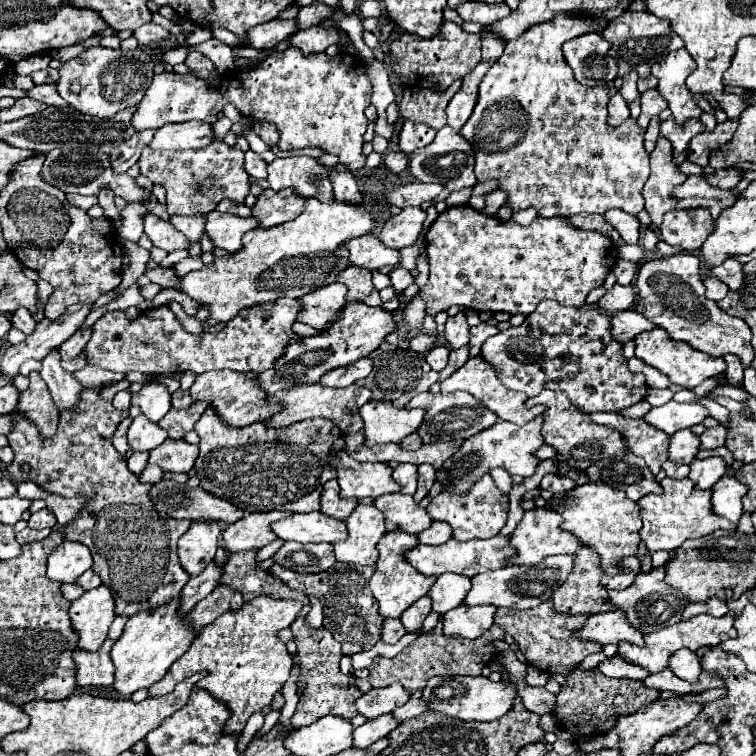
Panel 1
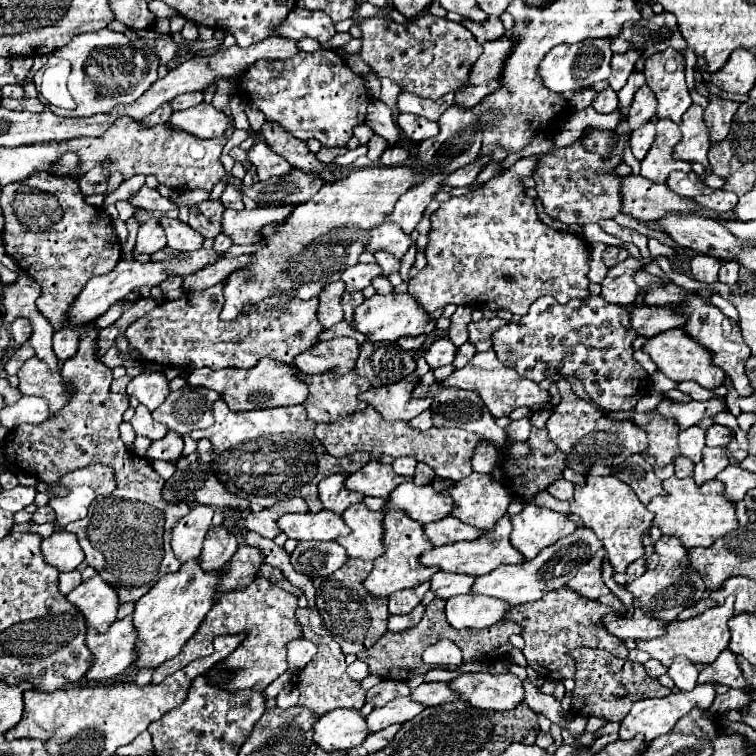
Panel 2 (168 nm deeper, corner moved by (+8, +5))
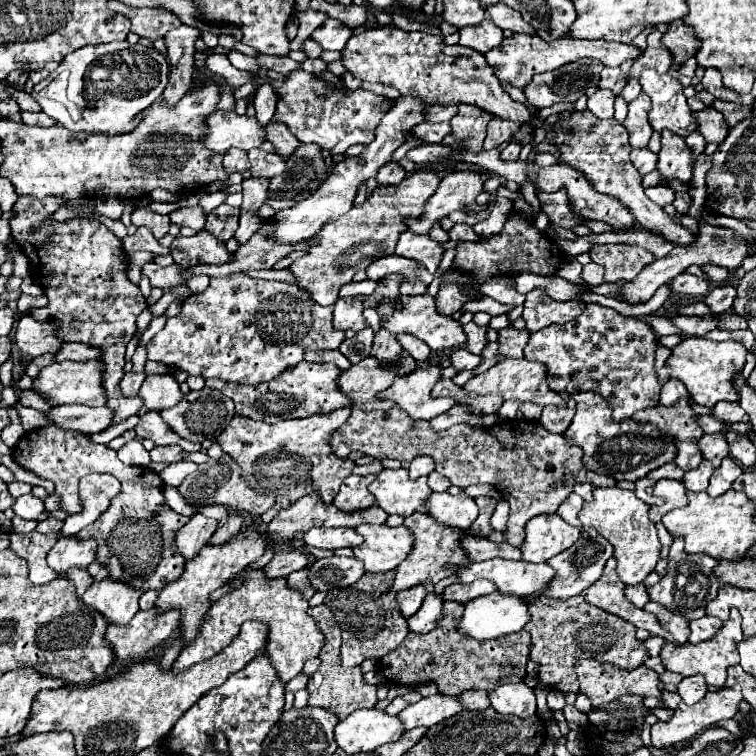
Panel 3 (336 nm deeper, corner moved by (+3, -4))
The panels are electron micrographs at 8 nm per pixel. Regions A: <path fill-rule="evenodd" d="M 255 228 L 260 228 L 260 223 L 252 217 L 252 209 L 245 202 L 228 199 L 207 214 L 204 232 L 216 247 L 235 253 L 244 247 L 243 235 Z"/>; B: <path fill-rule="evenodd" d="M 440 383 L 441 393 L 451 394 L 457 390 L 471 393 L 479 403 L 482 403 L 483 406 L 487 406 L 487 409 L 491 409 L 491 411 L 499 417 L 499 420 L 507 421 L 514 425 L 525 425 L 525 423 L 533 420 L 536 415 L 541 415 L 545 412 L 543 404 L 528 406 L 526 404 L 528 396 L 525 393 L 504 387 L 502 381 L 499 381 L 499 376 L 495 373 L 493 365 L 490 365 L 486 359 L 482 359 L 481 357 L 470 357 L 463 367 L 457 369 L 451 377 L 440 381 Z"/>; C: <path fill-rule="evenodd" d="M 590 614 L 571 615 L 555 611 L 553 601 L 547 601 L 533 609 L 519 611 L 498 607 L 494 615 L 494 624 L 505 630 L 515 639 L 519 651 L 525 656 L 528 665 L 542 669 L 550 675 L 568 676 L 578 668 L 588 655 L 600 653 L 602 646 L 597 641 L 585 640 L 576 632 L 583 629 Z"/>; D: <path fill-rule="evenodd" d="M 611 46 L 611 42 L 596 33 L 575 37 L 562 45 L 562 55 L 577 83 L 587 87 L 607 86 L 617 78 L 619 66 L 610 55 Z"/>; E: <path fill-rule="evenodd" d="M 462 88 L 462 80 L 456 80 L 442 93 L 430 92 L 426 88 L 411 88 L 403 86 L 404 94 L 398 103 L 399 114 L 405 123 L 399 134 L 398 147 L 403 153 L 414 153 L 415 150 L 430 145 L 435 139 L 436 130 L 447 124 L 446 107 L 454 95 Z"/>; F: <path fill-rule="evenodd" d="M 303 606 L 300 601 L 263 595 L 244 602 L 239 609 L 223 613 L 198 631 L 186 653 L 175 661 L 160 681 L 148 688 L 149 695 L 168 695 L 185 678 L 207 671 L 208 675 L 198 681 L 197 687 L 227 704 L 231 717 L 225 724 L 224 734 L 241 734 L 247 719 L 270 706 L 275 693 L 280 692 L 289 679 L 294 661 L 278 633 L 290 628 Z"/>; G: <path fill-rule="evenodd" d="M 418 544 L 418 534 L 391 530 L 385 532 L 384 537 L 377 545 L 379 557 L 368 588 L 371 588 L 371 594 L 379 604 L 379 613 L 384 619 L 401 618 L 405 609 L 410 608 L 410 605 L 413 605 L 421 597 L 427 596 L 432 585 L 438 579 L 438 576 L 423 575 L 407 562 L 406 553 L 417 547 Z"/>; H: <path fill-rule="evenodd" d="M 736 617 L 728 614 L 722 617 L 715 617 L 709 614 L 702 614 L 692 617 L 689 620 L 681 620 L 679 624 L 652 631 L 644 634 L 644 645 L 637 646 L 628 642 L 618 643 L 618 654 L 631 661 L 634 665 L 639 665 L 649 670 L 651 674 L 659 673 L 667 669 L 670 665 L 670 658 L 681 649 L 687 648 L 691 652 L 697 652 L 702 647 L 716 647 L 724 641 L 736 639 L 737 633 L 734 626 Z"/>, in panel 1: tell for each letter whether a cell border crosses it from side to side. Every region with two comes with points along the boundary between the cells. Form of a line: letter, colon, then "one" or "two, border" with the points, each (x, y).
A: two, border (216, 210), (230, 212), (243, 217), (251, 216)
B: one
C: one
D: one
E: two, border (406, 120), (422, 122), (435, 130)
F: one
G: one
H: one

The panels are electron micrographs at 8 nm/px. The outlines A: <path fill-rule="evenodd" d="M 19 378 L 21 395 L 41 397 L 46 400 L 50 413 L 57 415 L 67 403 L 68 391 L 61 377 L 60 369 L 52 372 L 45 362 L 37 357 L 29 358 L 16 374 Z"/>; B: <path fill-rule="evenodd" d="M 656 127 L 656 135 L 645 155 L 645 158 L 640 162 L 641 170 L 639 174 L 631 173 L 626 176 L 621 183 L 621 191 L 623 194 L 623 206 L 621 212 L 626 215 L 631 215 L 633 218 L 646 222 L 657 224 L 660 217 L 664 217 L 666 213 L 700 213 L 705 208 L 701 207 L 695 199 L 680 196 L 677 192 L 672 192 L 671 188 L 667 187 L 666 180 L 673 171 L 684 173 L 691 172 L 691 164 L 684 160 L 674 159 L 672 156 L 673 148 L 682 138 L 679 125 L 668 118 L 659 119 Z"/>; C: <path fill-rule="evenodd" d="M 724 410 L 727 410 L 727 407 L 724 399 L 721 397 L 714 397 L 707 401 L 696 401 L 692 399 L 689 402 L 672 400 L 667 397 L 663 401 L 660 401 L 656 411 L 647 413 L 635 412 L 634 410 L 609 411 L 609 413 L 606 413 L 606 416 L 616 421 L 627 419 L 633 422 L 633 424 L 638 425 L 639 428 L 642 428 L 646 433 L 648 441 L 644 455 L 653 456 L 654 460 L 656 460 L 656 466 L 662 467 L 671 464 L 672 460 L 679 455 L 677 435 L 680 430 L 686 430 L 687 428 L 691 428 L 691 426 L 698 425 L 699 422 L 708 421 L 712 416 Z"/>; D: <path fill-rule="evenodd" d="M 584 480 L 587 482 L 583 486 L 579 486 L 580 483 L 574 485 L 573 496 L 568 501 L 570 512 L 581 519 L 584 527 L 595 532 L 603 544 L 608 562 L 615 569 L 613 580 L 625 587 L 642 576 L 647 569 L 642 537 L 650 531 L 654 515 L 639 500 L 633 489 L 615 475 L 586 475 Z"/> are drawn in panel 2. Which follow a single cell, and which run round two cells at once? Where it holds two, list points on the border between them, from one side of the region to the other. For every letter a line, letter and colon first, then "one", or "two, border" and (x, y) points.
A: one
B: two, border (639, 175), (655, 183), (665, 183)
C: two, border (655, 411), (661, 415), (669, 416), (680, 429)
D: two, border (643, 557), (641, 556), (631, 561), (622, 572), (614, 572)

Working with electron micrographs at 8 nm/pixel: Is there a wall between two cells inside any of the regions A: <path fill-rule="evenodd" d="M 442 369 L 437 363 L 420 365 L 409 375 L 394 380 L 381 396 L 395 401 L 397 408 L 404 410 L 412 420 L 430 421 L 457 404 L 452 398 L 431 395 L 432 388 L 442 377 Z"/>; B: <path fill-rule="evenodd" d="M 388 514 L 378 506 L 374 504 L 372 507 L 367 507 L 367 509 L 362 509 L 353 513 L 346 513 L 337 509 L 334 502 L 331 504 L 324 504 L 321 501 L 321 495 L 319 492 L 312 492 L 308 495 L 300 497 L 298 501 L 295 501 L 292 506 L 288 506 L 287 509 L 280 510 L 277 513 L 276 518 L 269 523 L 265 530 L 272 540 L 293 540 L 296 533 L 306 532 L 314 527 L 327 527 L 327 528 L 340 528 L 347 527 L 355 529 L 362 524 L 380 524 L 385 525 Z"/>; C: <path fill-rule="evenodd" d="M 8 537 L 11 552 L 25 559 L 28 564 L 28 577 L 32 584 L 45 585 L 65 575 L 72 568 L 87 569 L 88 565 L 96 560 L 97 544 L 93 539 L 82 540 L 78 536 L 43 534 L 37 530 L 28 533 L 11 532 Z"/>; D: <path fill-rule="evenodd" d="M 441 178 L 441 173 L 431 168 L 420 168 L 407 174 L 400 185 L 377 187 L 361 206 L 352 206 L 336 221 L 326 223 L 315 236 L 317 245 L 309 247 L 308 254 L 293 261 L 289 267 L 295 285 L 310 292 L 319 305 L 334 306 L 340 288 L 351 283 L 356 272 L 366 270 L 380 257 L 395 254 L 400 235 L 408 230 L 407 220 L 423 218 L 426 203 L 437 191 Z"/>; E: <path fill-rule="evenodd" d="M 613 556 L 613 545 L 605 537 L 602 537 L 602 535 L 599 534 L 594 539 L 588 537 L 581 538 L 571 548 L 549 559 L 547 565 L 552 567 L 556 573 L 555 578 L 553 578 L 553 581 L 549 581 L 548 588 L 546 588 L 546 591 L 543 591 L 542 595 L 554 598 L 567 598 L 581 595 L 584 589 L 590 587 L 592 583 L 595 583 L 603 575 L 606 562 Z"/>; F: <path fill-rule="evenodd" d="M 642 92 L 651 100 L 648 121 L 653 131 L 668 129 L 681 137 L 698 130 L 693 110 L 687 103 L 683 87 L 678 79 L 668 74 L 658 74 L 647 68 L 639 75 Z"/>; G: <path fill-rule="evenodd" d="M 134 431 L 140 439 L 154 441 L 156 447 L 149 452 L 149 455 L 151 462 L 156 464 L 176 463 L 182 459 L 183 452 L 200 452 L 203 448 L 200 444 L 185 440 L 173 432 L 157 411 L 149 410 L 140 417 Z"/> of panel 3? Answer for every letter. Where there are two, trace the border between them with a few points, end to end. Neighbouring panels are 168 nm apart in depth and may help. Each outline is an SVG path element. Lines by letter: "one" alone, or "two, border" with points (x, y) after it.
A: one
B: one
C: two, border (60, 535), (47, 553), (46, 561), (61, 575)
D: one
E: one
F: one
G: two, border (156, 446), (177, 444), (183, 451)

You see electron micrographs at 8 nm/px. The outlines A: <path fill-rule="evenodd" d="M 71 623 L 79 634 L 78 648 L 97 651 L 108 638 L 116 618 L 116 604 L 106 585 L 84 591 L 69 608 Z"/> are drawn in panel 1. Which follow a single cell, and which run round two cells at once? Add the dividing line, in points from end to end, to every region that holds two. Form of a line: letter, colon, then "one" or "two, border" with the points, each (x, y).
A: one

